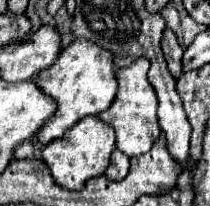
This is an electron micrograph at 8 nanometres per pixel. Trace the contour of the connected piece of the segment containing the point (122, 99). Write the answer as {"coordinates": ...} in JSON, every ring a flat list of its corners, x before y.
{"coordinates":[[138,59,136,63,132,63,130,67,118,69,116,77,118,77,118,93,114,103,110,105,110,109,102,111,98,117,112,125,116,131,116,147,126,153,128,157,136,157,146,153,154,141,160,137,160,125,156,119,156,109,158,109,158,99,154,93,154,87,150,85,146,73,148,73,150,63,146,59]]}

